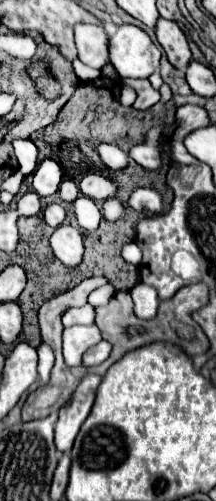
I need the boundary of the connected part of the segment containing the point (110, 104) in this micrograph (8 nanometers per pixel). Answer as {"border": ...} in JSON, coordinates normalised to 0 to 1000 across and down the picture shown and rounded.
{"border":[[[454,156],[435,164],[380,164],[380,172],[352,176],[343,192],[315,200],[296,220],[269,228],[259,244],[241,244],[204,259],[176,259],[139,271],[148,283],[185,299],[171,329],[222,311],[259,319],[278,335],[306,343],[306,351],[333,359],[370,359],[407,343],[407,335],[472,335],[463,343],[481,343],[500,335],[463,323],[454,303],[444,303],[444,291],[463,283],[593,283],[611,291],[620,283],[648,283],[657,263],[676,263],[694,251],[806,244],[806,216],[815,208],[796,200],[769,208],[713,208],[685,220],[574,216],[546,204],[537,164],[519,168],[519,160],[500,156]]]}

